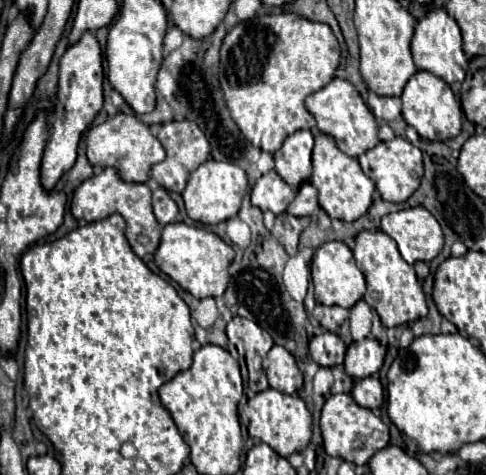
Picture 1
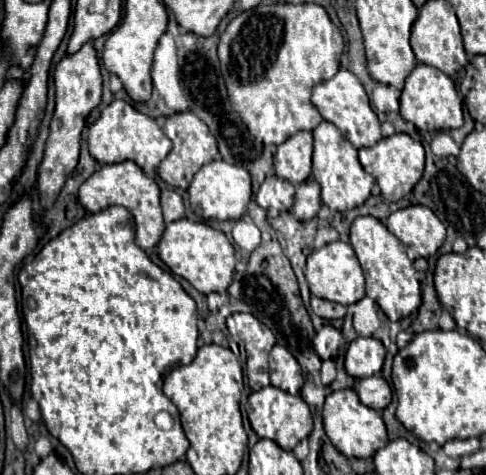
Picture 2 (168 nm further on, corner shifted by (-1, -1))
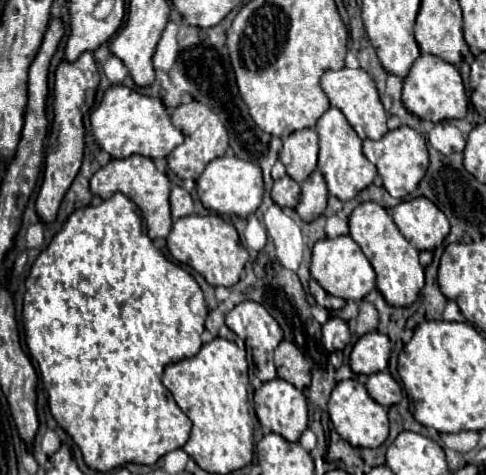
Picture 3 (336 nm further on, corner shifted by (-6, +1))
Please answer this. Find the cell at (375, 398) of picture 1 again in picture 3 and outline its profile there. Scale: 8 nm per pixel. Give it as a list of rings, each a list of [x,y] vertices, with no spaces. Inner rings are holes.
[[[378,372],[378,374],[368,376],[366,390],[382,406],[392,406],[402,400],[402,388],[388,372]]]

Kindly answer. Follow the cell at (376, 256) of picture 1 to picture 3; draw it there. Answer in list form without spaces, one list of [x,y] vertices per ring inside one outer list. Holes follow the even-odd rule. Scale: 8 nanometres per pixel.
[[[362,202],[350,214],[348,224],[350,236],[362,248],[364,256],[370,260],[376,272],[376,288],[384,296],[384,300],[394,308],[412,306],[418,300],[420,290],[424,288],[424,268],[418,262],[418,250],[400,234],[386,208],[376,202]]]

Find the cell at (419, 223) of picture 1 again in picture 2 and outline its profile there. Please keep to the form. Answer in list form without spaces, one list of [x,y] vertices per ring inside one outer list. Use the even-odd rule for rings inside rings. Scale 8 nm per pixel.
[[[421,204],[393,212],[387,218],[387,228],[403,242],[411,260],[433,256],[445,240],[445,226],[427,206]]]

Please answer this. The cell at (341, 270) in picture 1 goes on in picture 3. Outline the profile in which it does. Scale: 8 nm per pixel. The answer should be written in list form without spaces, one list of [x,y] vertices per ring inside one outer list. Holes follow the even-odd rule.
[[[338,236],[338,238],[326,238],[318,240],[314,244],[310,262],[311,277],[332,296],[362,302],[368,292],[376,288],[376,274],[360,246],[350,236]]]

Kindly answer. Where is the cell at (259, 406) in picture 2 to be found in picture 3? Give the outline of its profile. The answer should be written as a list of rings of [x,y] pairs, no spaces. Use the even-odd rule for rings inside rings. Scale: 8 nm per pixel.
[[[280,378],[264,382],[254,392],[254,410],[266,430],[290,442],[298,442],[308,428],[308,404],[304,394]]]

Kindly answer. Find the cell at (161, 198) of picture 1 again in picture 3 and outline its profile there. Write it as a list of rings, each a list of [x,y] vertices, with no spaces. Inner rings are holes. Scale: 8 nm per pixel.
[[[174,186],[170,192],[170,210],[172,210],[172,220],[178,220],[182,216],[192,214],[192,198],[190,192],[186,192],[180,186]]]

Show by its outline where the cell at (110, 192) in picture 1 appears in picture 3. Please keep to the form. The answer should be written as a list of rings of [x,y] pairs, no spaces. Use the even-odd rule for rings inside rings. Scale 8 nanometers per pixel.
[[[134,154],[130,158],[122,160],[110,160],[108,166],[100,168],[92,180],[90,180],[90,190],[102,200],[108,200],[112,194],[120,192],[128,196],[142,212],[146,226],[148,226],[148,236],[154,238],[166,238],[170,228],[172,228],[172,218],[170,218],[170,206],[168,206],[168,196],[170,196],[170,180],[166,174],[158,172],[154,162],[146,156]]]

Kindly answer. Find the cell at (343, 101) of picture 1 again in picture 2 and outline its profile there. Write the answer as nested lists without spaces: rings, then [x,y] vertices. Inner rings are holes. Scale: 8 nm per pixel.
[[[339,70],[333,78],[329,80],[323,80],[319,82],[315,88],[313,88],[313,98],[311,102],[317,106],[319,114],[333,122],[341,132],[343,136],[355,146],[355,148],[361,148],[361,146],[375,146],[383,136],[381,136],[381,130],[379,130],[379,120],[377,120],[377,114],[373,112],[371,104],[369,104],[369,98],[367,98],[367,92],[363,88],[363,84],[359,82],[359,78],[349,72],[349,70]]]

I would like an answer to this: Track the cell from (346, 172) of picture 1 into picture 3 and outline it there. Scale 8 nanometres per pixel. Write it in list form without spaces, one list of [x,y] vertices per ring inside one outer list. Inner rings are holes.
[[[328,108],[320,116],[320,120],[316,124],[316,132],[318,140],[320,140],[318,170],[322,172],[322,176],[328,184],[328,192],[342,202],[354,200],[358,196],[358,192],[368,188],[378,174],[374,164],[368,162],[368,158],[362,154],[362,140],[358,138],[358,134],[354,132],[354,128],[348,124],[348,120],[344,118],[344,114],[338,108]]]

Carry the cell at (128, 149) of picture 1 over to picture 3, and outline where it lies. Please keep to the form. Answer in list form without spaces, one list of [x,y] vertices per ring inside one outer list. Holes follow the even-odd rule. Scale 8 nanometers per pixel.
[[[126,86],[108,88],[100,106],[92,112],[90,122],[96,144],[112,158],[128,158],[132,154],[140,154],[158,160],[166,158],[184,140],[182,132],[172,126],[170,116],[158,98],[142,96]]]

